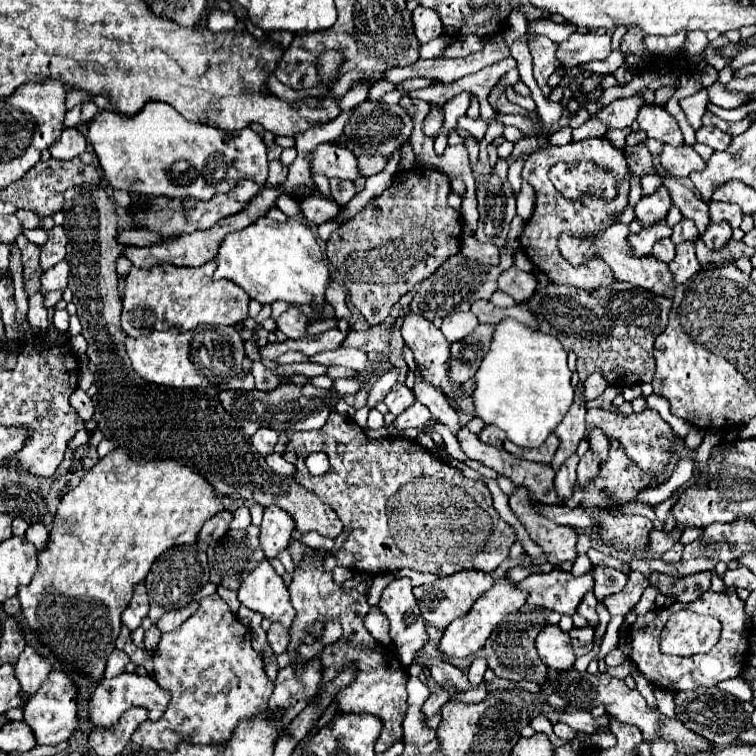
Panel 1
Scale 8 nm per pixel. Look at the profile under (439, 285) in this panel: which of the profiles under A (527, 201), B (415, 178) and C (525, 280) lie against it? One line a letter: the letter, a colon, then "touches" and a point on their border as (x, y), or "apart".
A: apart
B: touches (440, 266)
C: touches (497, 284)

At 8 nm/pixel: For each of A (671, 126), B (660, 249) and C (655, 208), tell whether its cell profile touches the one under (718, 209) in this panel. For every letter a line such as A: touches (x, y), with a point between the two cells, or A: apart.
A: apart
B: apart
C: apart

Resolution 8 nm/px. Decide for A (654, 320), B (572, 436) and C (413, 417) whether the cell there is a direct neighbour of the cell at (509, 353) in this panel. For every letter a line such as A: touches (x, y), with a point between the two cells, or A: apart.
A: touches (554, 337)
B: touches (567, 410)
C: apart

